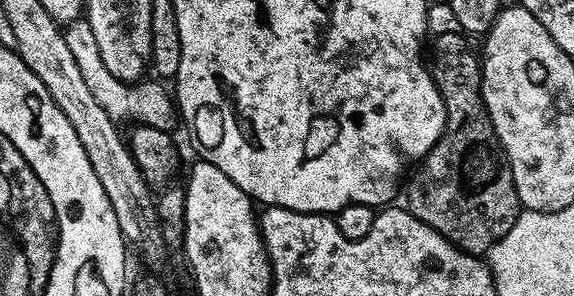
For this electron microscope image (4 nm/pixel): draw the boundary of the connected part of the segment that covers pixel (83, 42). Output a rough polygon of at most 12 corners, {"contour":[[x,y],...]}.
{"contour":[[82,17],[64,28],[75,65],[115,121],[148,124],[164,82],[124,83]]}

